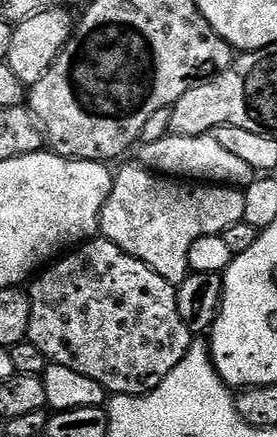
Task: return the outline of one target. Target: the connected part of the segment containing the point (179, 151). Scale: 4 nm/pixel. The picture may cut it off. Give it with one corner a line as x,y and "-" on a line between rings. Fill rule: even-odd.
214,135
172,136
160,138
160,142
148,142
137,149
137,163
155,174
167,178
181,178
186,182
209,182
215,186
245,186
255,179
254,169
236,158
216,142

